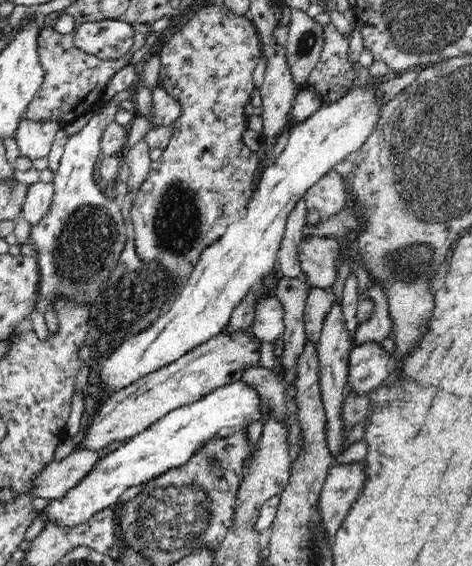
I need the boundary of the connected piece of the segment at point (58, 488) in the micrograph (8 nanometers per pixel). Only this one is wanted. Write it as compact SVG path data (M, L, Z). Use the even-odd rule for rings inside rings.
M74 450L66 458L46 464L30 480L32 498L60 498L94 468L100 456L94 450Z

